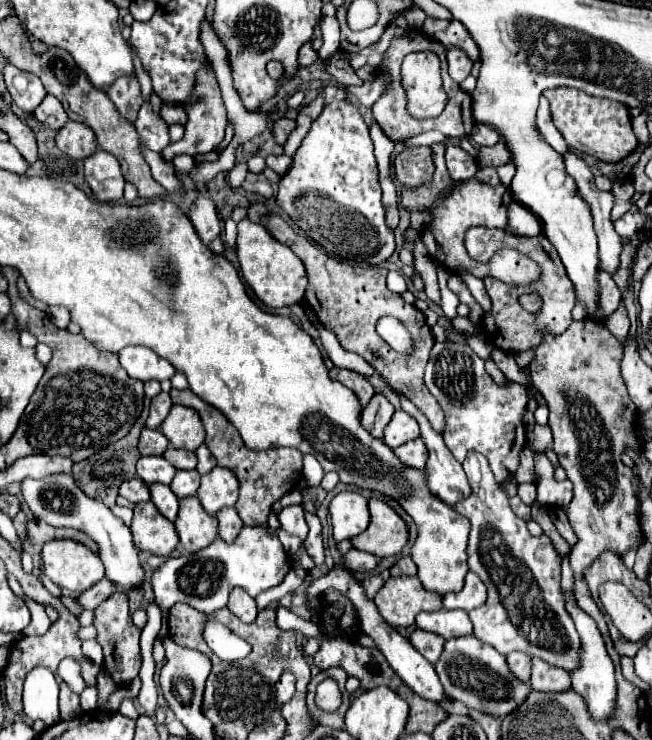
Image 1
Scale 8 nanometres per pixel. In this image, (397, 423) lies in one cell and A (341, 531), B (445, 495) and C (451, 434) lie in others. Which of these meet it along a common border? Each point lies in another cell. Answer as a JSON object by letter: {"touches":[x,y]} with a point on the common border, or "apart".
{"A":"apart","B":{"touches":[414,420]},"C":"apart"}

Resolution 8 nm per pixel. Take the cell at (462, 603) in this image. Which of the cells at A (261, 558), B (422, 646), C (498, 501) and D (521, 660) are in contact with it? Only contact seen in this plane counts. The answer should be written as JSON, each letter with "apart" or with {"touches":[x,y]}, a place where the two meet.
{"A":"apart","B":"apart","C":{"touches":[485,587]},"D":"apart"}

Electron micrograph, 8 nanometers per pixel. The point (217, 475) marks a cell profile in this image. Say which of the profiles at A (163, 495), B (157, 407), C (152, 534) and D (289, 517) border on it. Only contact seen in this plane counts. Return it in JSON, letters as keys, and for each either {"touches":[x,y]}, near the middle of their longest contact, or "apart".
{"A":"apart","B":"apart","C":"apart","D":"apart"}

